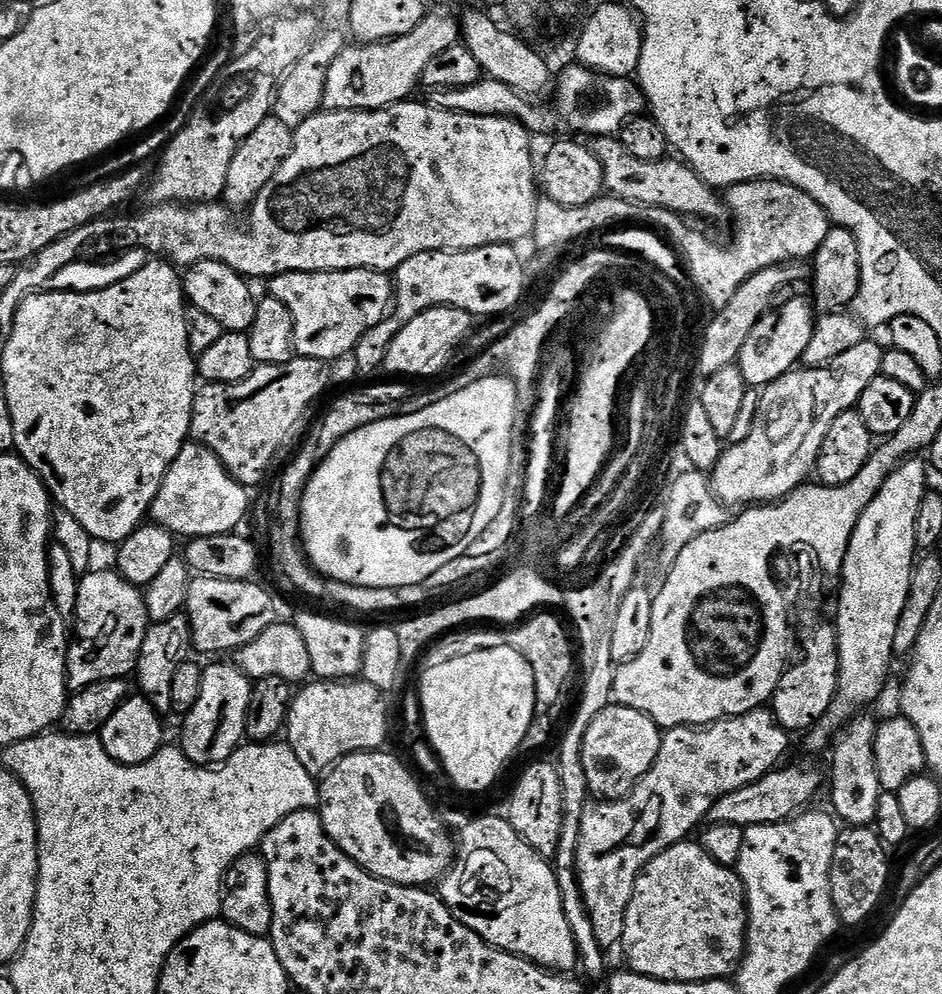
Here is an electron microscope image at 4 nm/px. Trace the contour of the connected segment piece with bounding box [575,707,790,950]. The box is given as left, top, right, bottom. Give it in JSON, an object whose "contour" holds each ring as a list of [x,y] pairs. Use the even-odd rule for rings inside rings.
{"contour":[[[767,707],[755,708],[752,712],[730,716],[707,726],[669,728],[663,733],[654,766],[636,783],[632,795],[623,800],[597,799],[586,804],[581,818],[575,872],[586,910],[593,922],[594,935],[604,950],[610,950],[615,944],[617,947],[623,941],[626,906],[630,906],[640,871],[664,849],[687,841],[691,837],[688,835],[692,831],[695,833],[705,823],[708,812],[718,798],[753,784],[773,771],[781,763],[779,760],[788,748],[788,740],[789,733],[776,723],[776,715]]]}

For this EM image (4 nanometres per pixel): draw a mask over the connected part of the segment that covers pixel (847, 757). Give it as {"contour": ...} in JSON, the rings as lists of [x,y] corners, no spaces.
{"contour":[[[868,714],[855,717],[839,733],[832,752],[832,808],[845,825],[854,828],[866,828],[875,825],[878,814],[878,798],[881,786],[878,782],[878,762],[874,762],[874,742],[876,741],[877,721],[872,721]]]}

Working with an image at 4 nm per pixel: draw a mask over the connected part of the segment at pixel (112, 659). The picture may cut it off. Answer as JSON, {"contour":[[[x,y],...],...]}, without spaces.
{"contour":[[[89,571],[81,579],[74,617],[74,639],[68,646],[68,687],[89,688],[103,680],[128,678],[136,671],[150,627],[145,593],[119,571]]]}

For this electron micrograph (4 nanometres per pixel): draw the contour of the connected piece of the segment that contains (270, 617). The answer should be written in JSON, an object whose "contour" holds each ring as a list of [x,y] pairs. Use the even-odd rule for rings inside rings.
{"contour":[[[197,575],[188,587],[186,615],[192,626],[192,647],[199,652],[235,653],[244,644],[254,642],[262,630],[277,623],[276,600],[252,580],[227,580]]]}

